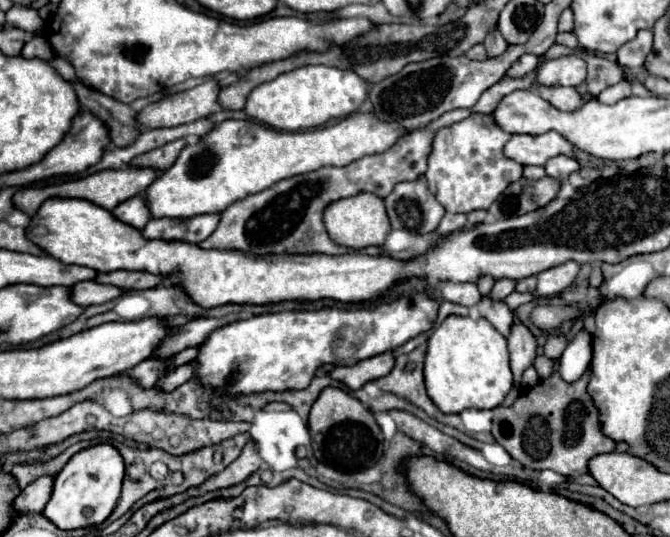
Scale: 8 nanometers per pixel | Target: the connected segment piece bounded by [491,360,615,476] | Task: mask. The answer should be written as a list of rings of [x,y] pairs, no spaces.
[[[555,360],[555,372],[547,378],[543,384],[535,384],[527,392],[523,392],[513,406],[493,408],[493,438],[497,444],[501,444],[513,460],[517,460],[521,466],[531,470],[553,470],[557,474],[569,476],[573,472],[587,472],[587,462],[603,452],[613,452],[615,442],[601,434],[597,424],[597,408],[593,406],[589,394],[587,394],[587,382],[589,382],[589,370],[573,384],[567,384],[559,372],[557,372],[557,360]]]

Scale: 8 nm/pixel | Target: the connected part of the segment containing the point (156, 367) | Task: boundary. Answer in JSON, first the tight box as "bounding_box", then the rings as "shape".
{"bounding_box":[125,360,171,390],"shape":[[[145,360],[145,362],[139,362],[137,366],[133,366],[133,370],[127,370],[125,374],[129,378],[133,378],[143,390],[147,390],[149,386],[155,386],[155,382],[159,378],[163,378],[169,370],[167,370],[167,364],[171,360]]]}

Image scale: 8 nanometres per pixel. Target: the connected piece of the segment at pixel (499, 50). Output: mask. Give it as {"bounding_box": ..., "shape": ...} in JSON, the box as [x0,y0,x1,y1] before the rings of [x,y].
{"bounding_box":[483,30,509,58],"shape":[[[495,30],[493,34],[489,34],[483,44],[485,44],[485,50],[487,50],[487,56],[489,56],[489,58],[501,56],[501,54],[507,50],[507,46],[509,46],[509,44],[503,40],[503,36],[499,34],[499,30]]]}

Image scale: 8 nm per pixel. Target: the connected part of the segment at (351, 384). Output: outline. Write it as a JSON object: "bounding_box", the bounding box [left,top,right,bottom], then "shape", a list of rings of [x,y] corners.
{"bounding_box":[331,352,395,390],"shape":[[[385,352],[379,356],[367,358],[363,362],[357,362],[355,366],[337,366],[331,372],[331,378],[337,382],[343,382],[349,390],[359,390],[367,382],[389,374],[393,364],[395,364],[395,356],[391,352]]]}

